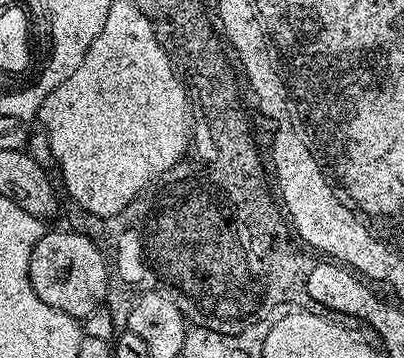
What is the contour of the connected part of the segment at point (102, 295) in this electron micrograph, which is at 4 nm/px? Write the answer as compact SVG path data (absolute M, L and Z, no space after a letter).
M49 229L32 246L28 265L30 284L42 304L50 304L50 308L58 308L58 312L66 312L71 318L85 320L107 300L108 260L88 235L63 229Z

